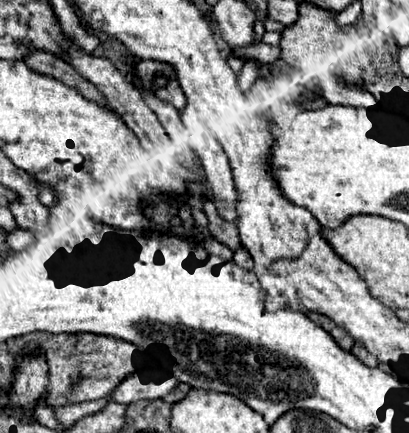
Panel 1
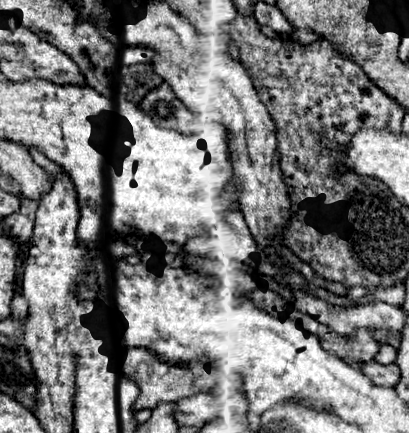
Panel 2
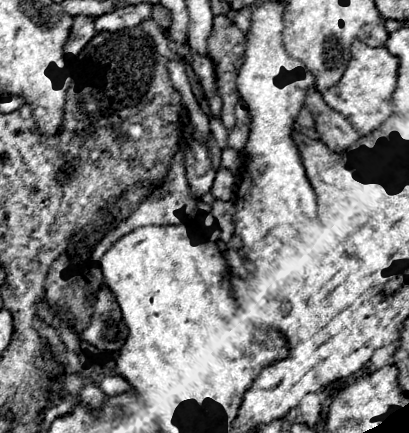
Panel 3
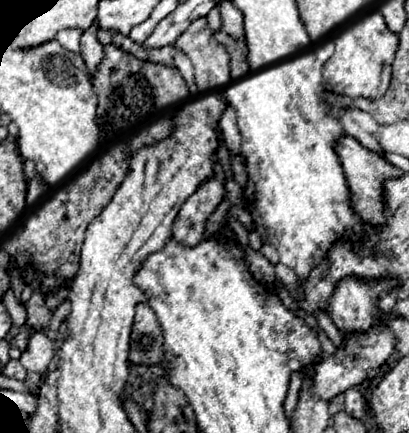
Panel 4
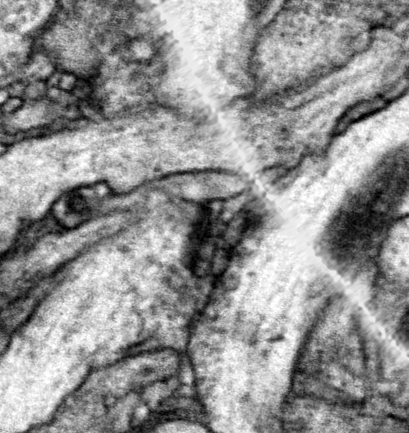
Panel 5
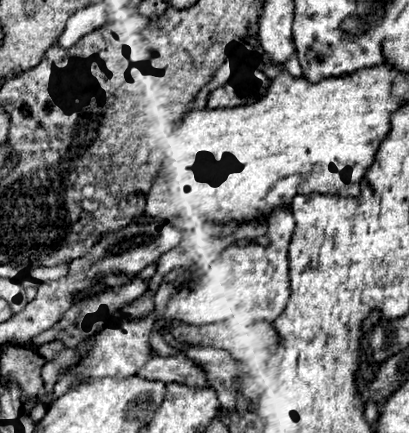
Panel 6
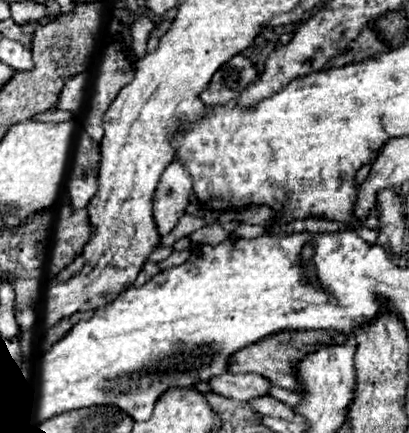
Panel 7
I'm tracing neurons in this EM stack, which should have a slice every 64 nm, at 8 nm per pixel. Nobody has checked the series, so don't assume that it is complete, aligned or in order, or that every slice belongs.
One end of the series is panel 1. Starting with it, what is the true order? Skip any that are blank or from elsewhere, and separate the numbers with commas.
1, 5, 7, 4, 2, 3, 6

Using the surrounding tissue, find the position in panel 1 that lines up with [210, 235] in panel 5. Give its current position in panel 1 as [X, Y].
[179, 211]

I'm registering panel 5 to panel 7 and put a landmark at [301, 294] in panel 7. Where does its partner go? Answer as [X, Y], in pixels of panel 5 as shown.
[266, 330]

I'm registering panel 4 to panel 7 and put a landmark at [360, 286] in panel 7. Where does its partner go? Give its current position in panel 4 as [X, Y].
[380, 296]

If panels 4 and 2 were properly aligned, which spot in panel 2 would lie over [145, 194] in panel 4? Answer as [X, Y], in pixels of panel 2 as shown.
[267, 190]

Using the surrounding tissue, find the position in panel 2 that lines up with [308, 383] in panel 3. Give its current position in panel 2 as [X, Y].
[44, 234]

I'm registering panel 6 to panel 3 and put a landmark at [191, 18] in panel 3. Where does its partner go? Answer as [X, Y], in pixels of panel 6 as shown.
[26, 313]

